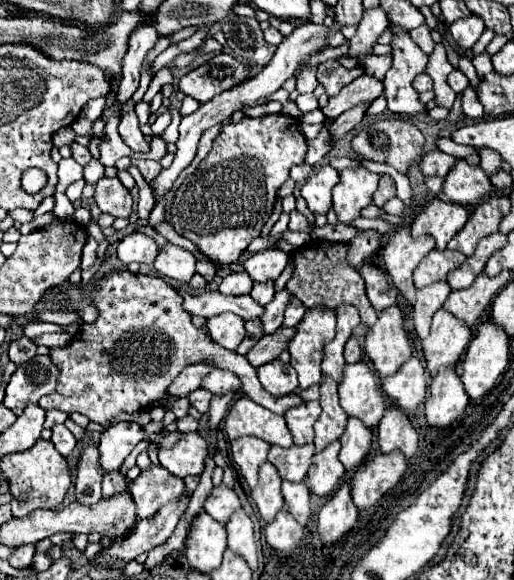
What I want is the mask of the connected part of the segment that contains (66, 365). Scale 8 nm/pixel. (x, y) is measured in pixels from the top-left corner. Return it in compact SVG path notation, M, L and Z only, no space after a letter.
M111 271L97 285L93 285L93 299L95 307L99 309L99 319L93 325L83 325L65 349L51 349L51 359L61 367L61 377L57 389L39 401L39 407L43 407L45 411L57 409L67 415L77 411L87 415L89 421L109 429L111 419L119 413L139 413L151 407L155 401L167 397L167 389L175 381L175 377L187 365L201 361L213 361L217 367L233 371L241 379L245 395L273 413L285 415L287 409L303 403L303 399L295 393L285 397L273 397L265 389L261 389L261 383L257 381L257 369L247 361L247 357L215 345L201 329L197 329L191 323L191 315L183 309L183 297L161 277L133 275L129 271Z

